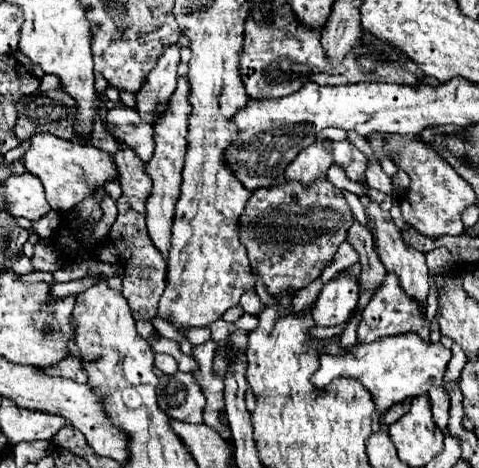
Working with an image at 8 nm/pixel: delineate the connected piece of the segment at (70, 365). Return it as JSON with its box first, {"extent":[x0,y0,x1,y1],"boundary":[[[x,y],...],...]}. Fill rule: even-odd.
{"extent":[43,341,81,379],"boundary":[[[73,341],[67,343],[67,347],[69,347],[67,359],[61,359],[55,367],[45,367],[43,373],[47,373],[47,375],[59,375],[59,377],[65,377],[65,379],[77,379],[77,371],[81,371],[79,351],[77,351],[77,345]]]}

